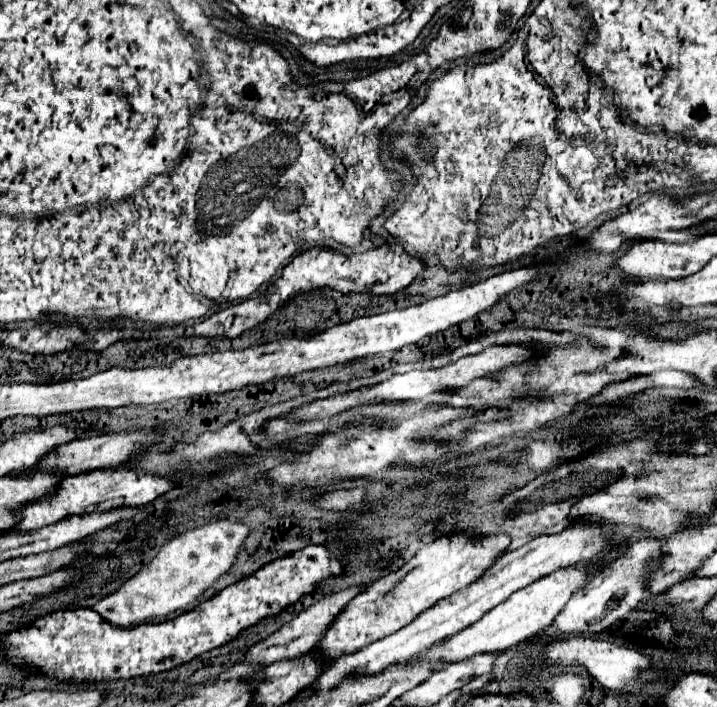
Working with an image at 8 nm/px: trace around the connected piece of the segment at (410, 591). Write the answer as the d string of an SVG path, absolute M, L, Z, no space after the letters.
M465 534L455 536L439 536L431 544L425 544L407 564L403 564L397 572L391 572L377 582L373 582L365 592L349 602L349 606L335 618L333 626L327 630L317 650L329 660L337 660L341 654L349 654L361 650L375 640L381 640L403 626L407 626L417 614L431 608L445 596L469 586L483 572L493 566L503 550L509 546L509 536L497 534L483 540L471 540Z

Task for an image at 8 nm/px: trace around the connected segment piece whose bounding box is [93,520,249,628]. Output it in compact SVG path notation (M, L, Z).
M229 520L207 522L203 526L187 530L181 536L167 542L153 558L153 562L139 574L135 574L131 580L127 580L117 592L101 598L93 606L93 610L99 612L117 628L131 628L149 618L157 618L157 614L171 614L177 610L185 610L207 588L211 588L219 580L219 576L229 572L247 536L249 526Z

